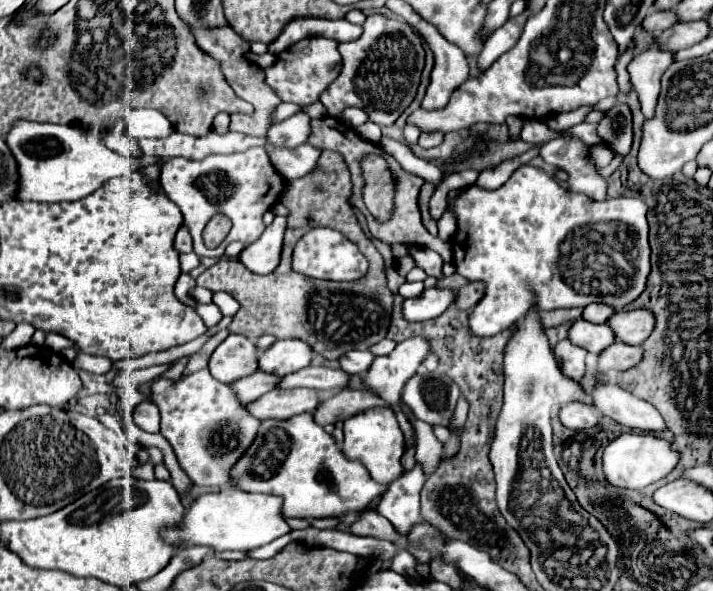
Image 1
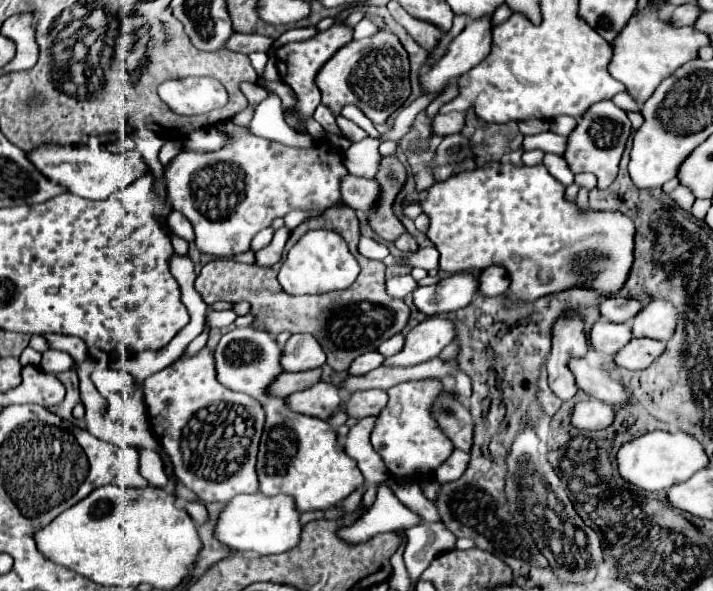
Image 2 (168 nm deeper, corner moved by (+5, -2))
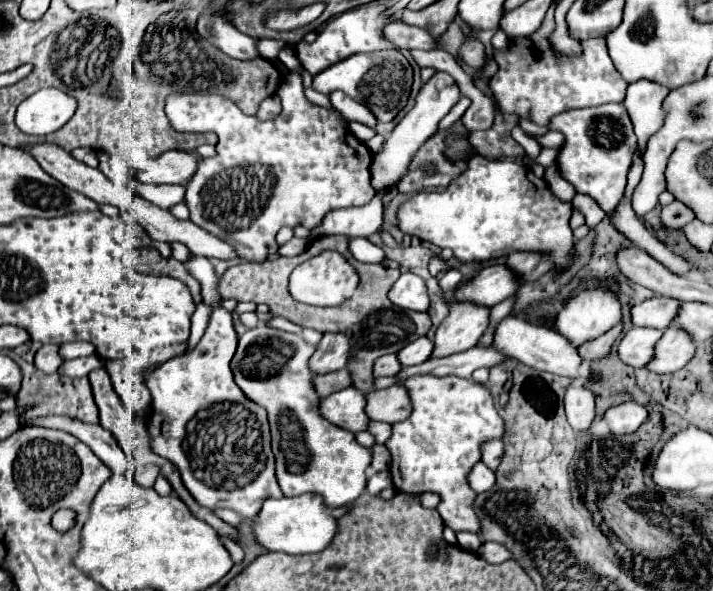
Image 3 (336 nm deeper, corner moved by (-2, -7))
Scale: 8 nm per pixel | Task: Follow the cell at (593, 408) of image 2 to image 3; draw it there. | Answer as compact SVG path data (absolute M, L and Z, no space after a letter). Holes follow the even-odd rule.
M627 401L621 405L609 407L605 411L603 419L609 425L611 433L627 435L627 433L633 433L647 419L647 411L643 405L639 405L635 401Z

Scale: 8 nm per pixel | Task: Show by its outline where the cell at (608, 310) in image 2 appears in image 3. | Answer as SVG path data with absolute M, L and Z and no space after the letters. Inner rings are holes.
M653 297L631 307L631 321L637 327L667 329L679 309L679 301L669 297Z

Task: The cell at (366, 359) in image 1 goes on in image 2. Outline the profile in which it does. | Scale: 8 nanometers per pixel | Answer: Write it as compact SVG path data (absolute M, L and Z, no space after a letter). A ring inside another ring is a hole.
M366 352L366 354L362 354L360 358L356 358L356 362L352 362L348 374L352 374L352 376L362 376L362 374L366 374L366 372L370 372L370 370L382 366L384 360L386 360L386 358L384 358L380 352Z

